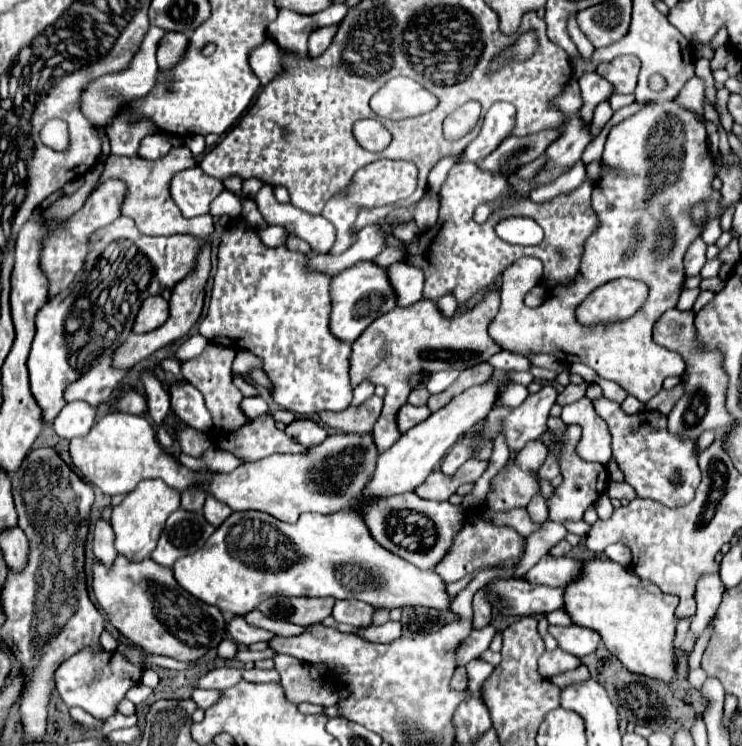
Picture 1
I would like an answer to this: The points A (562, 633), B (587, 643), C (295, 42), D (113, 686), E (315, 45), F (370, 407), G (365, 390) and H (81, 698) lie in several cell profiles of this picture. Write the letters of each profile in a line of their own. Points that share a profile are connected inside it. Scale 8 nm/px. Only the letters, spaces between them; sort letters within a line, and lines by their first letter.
A B
C
D H
E
F
G

